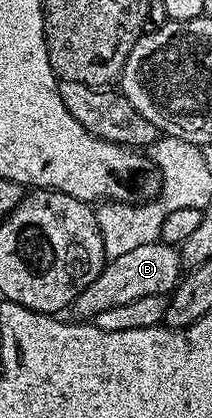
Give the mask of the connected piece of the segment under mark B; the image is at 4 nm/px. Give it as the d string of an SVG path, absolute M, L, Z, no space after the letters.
M164 242L139 246L128 254L111 258L99 276L84 288L70 306L73 318L78 321L95 320L98 313L137 301L142 297L166 295L173 292L181 280L184 271L179 250Z

